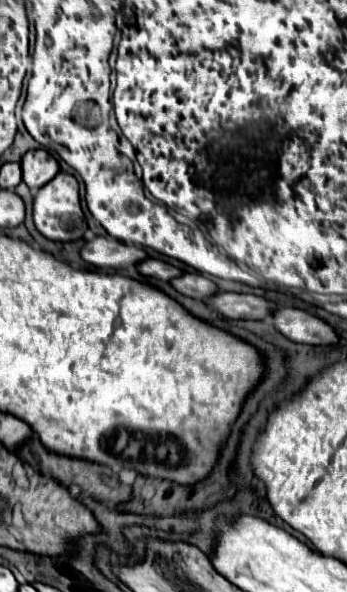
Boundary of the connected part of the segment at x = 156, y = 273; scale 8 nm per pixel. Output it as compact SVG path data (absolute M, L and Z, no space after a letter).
M145 258L137 264L137 270L145 278L157 278L157 280L169 280L169 276L179 276L181 270L155 258Z

